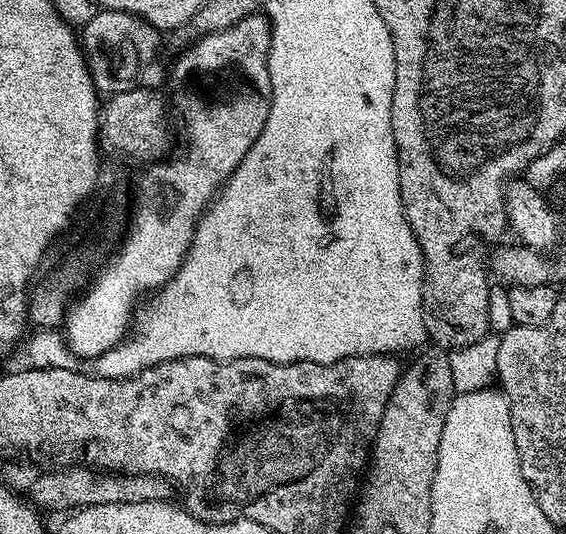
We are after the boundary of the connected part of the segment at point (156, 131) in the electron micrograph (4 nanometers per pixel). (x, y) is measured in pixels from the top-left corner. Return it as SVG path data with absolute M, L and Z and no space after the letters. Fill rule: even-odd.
M136 86L125 90L124 92L117 92L108 95L106 99L102 101L101 107L99 109L99 146L104 153L107 152L111 156L128 156L131 160L143 160L142 162L158 162L168 155L167 152L167 106L169 110L169 104L163 101L163 96L159 92L154 92L151 88L143 88L144 86Z

